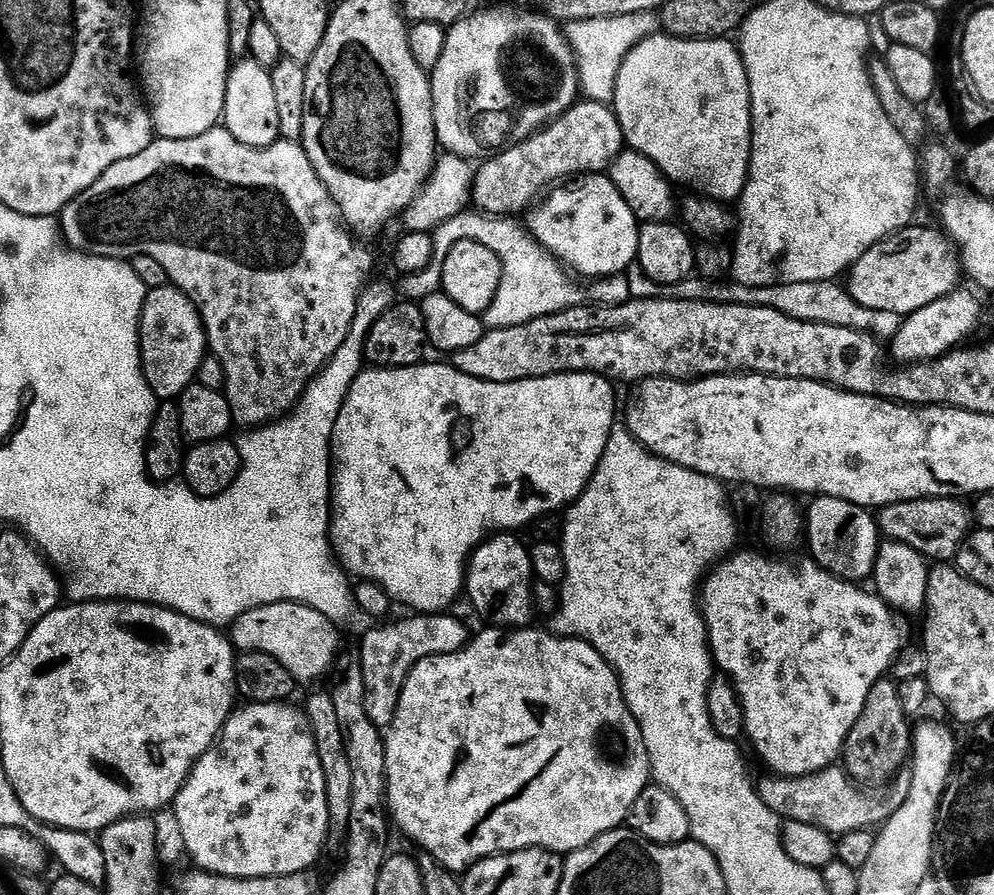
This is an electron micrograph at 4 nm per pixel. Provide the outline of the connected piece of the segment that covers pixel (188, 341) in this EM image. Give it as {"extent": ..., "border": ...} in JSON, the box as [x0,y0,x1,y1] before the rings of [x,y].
{"extent":[140,286,209,402],"border":[[[175,286],[153,288],[140,318],[140,356],[144,359],[144,377],[157,401],[172,402],[197,383],[204,352],[209,351],[208,334],[200,309],[185,292]]]}

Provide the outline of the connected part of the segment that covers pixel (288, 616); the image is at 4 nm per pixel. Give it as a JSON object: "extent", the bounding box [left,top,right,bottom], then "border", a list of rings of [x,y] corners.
{"extent":[230,604,340,681],"border":[[[271,604],[256,608],[245,616],[237,618],[231,625],[230,643],[237,653],[261,652],[270,654],[296,681],[320,680],[332,668],[336,660],[336,651],[340,648],[340,636],[337,625],[309,604]]]}

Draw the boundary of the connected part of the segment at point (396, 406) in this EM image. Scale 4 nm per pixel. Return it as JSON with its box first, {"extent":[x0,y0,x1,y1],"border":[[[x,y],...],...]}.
{"extent":[330,362,618,614],"border":[[[425,362],[412,368],[369,367],[348,391],[346,402],[338,414],[332,435],[332,495],[330,497],[330,539],[334,555],[357,581],[376,584],[391,596],[397,605],[405,604],[416,614],[444,614],[466,588],[468,562],[473,552],[499,530],[508,534],[524,528],[551,512],[567,509],[576,500],[596,473],[598,462],[608,445],[612,428],[618,423],[616,392],[613,381],[595,372],[556,370],[551,374],[536,374],[533,380],[486,382],[470,374],[462,374],[451,363]]]}

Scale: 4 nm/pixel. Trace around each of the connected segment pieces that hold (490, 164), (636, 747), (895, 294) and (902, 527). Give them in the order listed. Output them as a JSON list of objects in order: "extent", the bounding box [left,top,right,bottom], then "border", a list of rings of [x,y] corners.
[{"extent":[470,102,625,218],"border":[[[578,102],[532,139],[483,161],[475,169],[470,196],[481,213],[488,213],[493,218],[512,218],[520,214],[516,212],[527,213],[540,195],[543,197],[561,182],[607,173],[625,148],[620,119],[609,105]]]},{"extent":[383,626,652,874],"border":[[[488,626],[485,629],[485,632],[480,632],[477,636],[475,633],[462,650],[451,652],[450,654],[442,654],[441,656],[427,656],[425,660],[418,662],[418,666],[414,666],[414,670],[408,675],[404,683],[404,689],[398,702],[398,710],[394,714],[394,722],[390,722],[390,726],[383,733],[384,749],[386,750],[386,778],[388,779],[386,807],[391,819],[394,821],[395,827],[397,824],[414,843],[421,844],[422,847],[420,848],[425,853],[432,855],[441,867],[448,869],[453,874],[463,873],[471,868],[472,865],[477,864],[478,861],[485,860],[487,856],[498,856],[501,852],[517,852],[527,848],[547,848],[549,852],[557,854],[577,852],[578,849],[585,848],[590,842],[597,840],[602,834],[612,832],[615,828],[621,827],[627,821],[634,802],[638,802],[638,794],[642,794],[642,790],[649,787],[652,780],[650,754],[646,750],[646,742],[642,738],[642,730],[638,726],[634,714],[624,702],[624,692],[620,688],[620,678],[615,670],[602,658],[602,654],[598,654],[598,650],[594,650],[594,646],[590,646],[585,640],[561,638],[548,630],[539,632],[536,626],[529,626],[519,630],[505,630],[495,626]]]},{"extent":[846,227,962,318],"border":[[[916,227],[901,228],[852,265],[846,287],[859,304],[907,318],[961,287],[962,261],[955,243],[943,231]]]},{"extent":[877,496,970,562],"border":[[[935,496],[910,502],[889,504],[877,513],[877,527],[885,539],[908,544],[919,550],[927,559],[948,562],[955,559],[960,545],[969,535],[970,512],[951,496]]]}]

